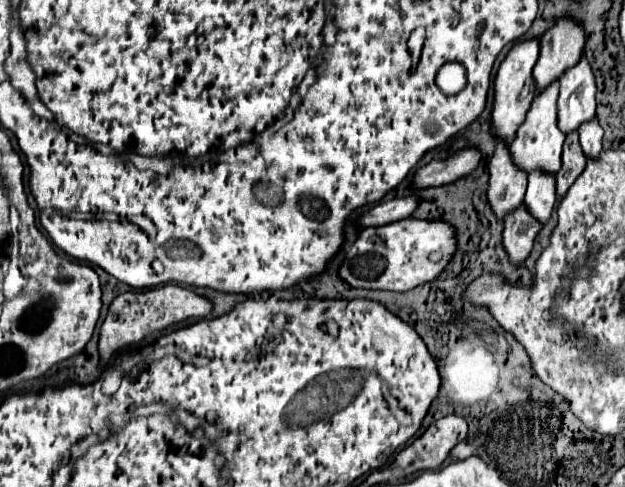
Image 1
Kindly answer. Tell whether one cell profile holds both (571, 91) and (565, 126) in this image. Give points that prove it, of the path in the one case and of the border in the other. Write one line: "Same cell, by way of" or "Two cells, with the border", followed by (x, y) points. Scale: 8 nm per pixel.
Same cell, by way of (566, 93), (563, 101)

